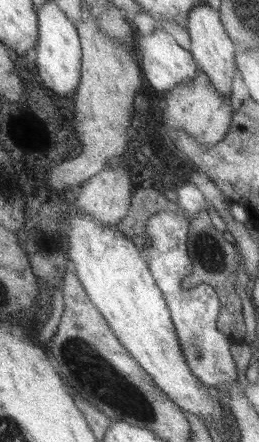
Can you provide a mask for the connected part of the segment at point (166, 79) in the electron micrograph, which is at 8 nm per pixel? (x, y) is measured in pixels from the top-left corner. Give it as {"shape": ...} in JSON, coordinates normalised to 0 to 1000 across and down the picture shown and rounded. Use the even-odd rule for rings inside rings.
{"shape":[[[606,59],[560,81],[537,66],[517,61],[517,81],[521,106],[533,115],[529,136],[548,154],[548,174],[618,215],[676,201],[683,192],[707,192],[707,188],[730,188],[749,181],[764,156],[761,138],[741,129],[734,115],[703,109],[637,66]]]}

